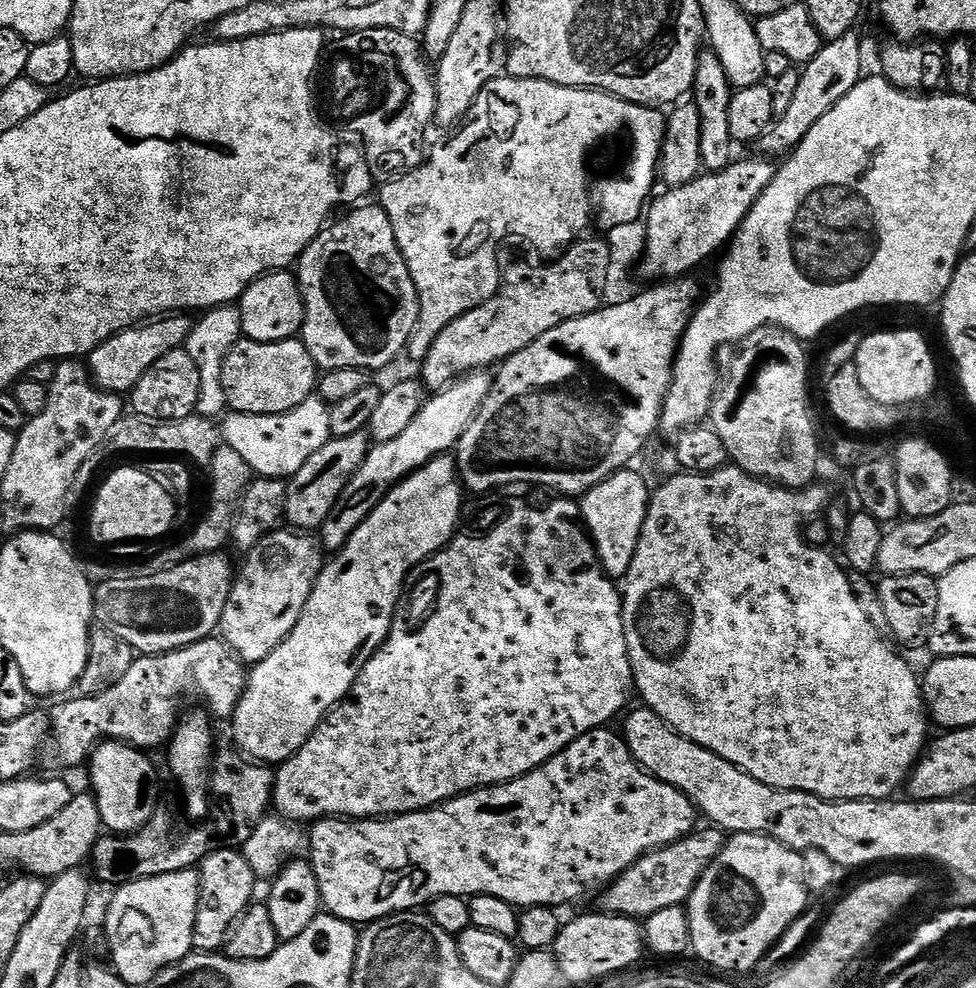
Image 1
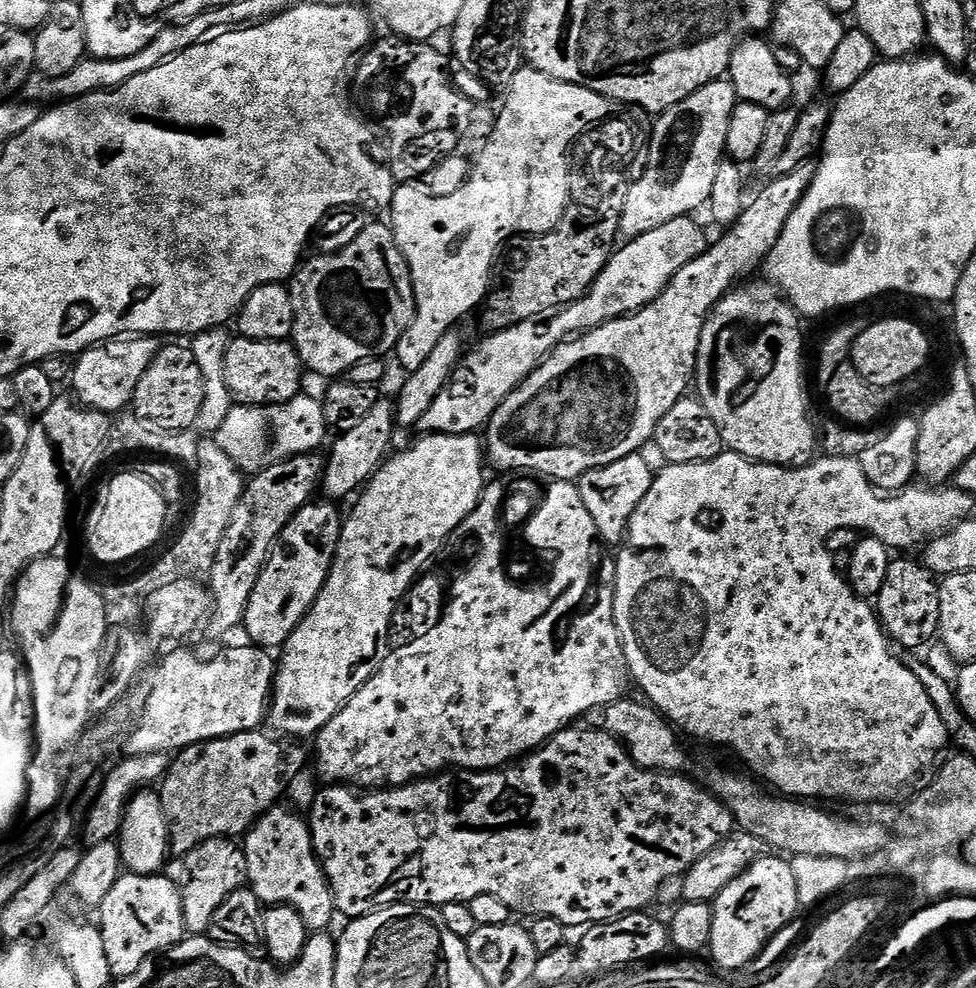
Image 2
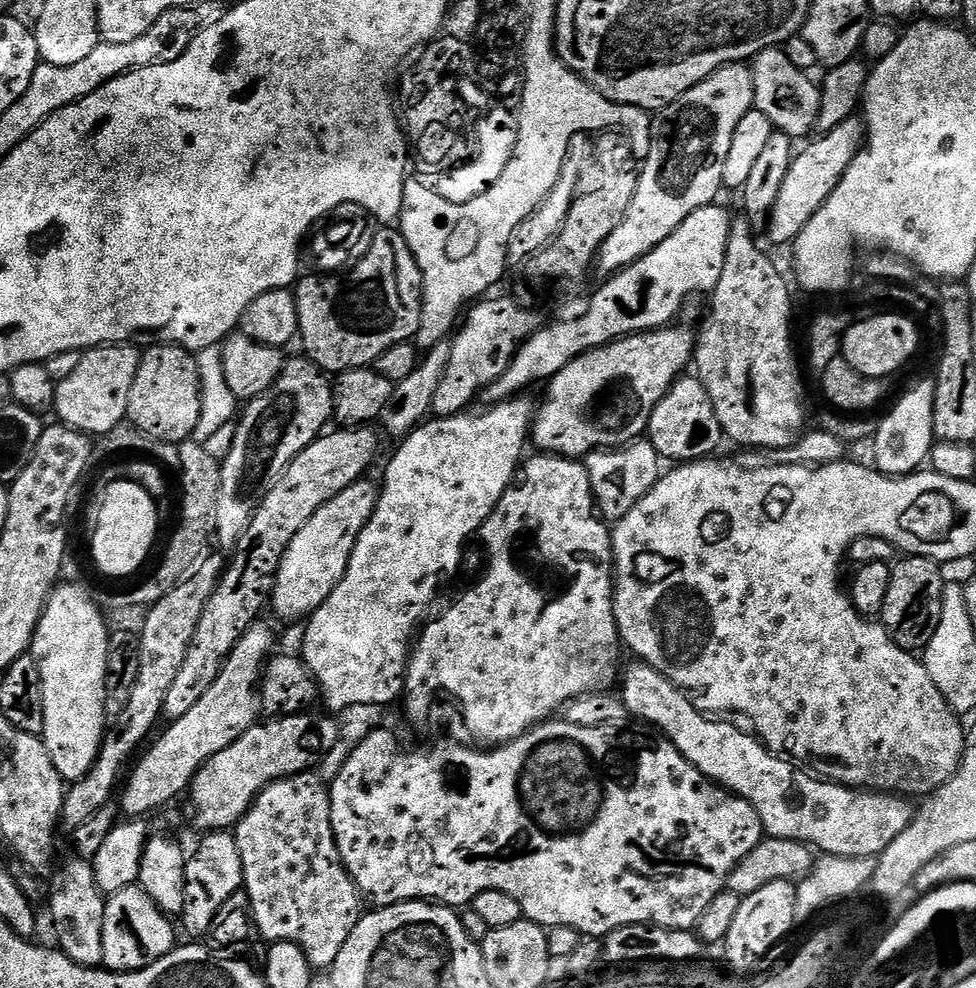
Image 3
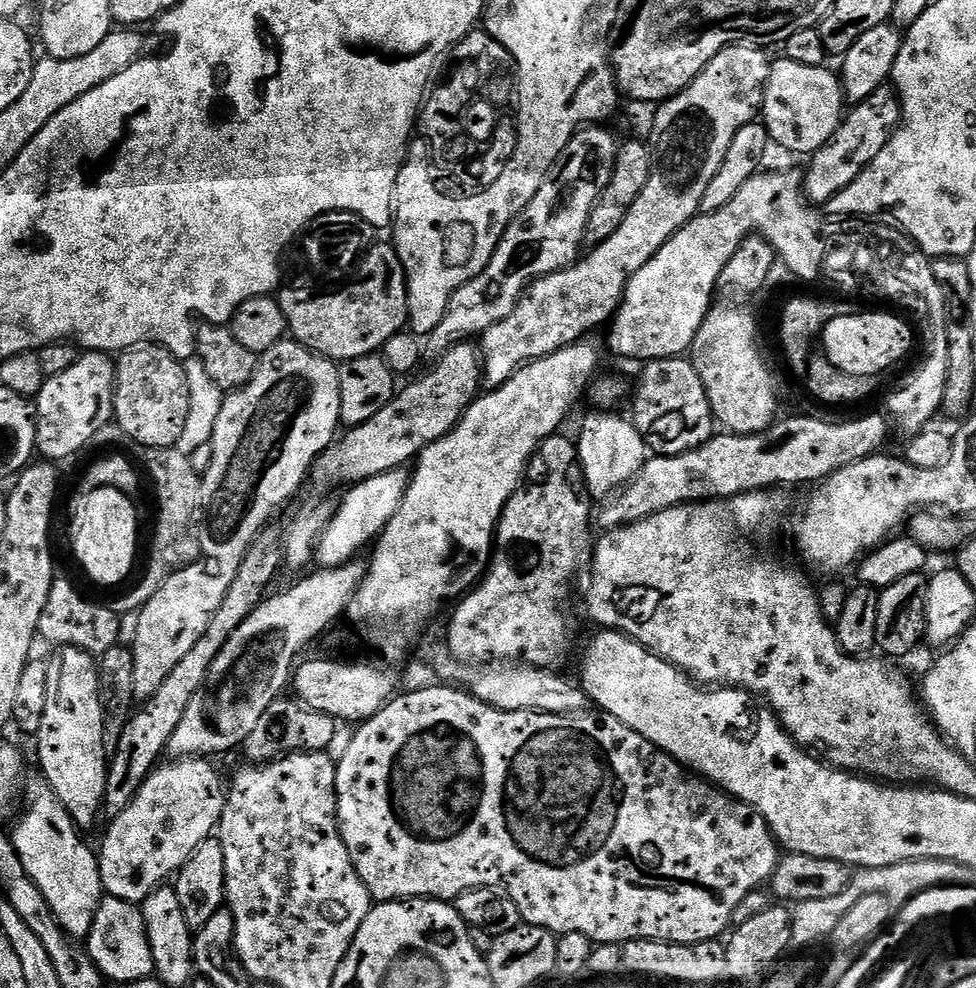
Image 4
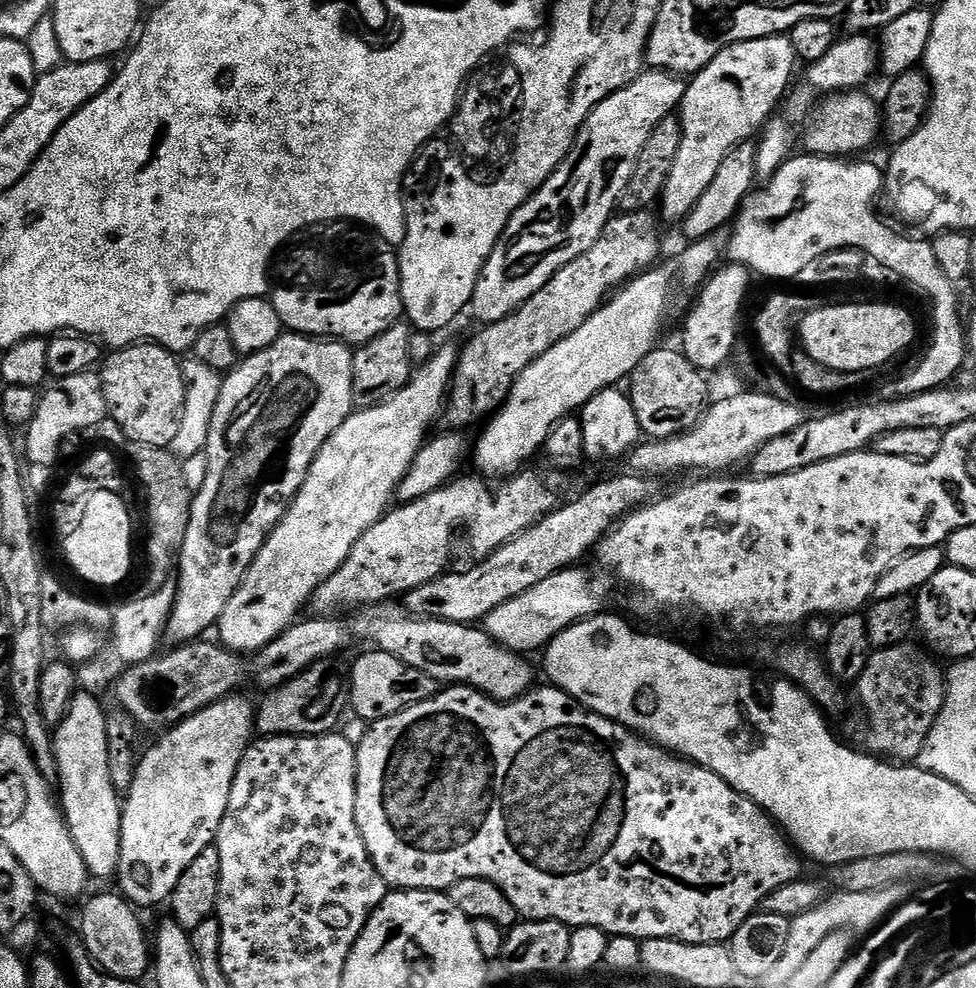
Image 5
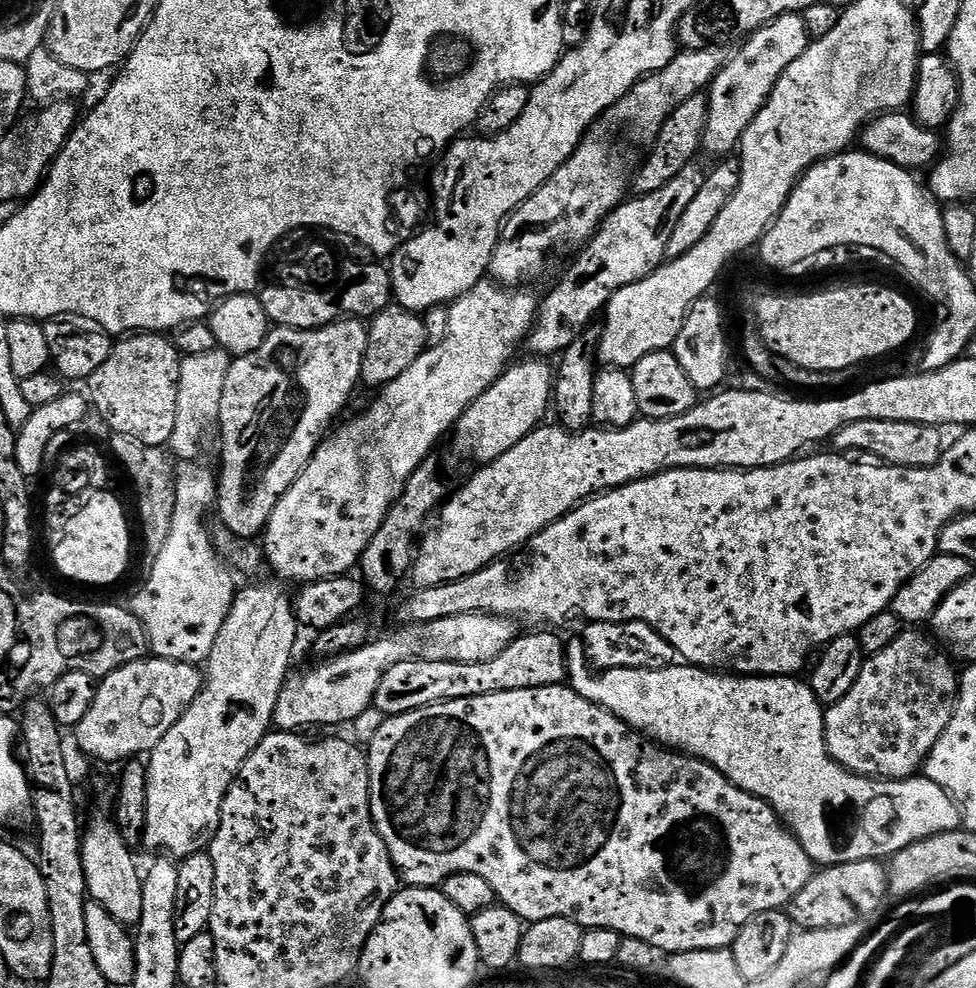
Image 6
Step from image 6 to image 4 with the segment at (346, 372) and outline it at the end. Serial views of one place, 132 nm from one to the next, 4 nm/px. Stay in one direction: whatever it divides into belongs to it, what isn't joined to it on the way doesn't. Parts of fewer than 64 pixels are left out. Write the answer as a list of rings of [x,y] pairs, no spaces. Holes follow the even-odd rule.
[[[291,338],[279,340],[273,348],[263,352],[260,356],[260,366],[257,368],[254,378],[250,383],[242,386],[236,392],[229,392],[225,395],[222,414],[218,414],[217,425],[214,426],[214,434],[212,435],[211,444],[214,448],[214,458],[212,458],[210,468],[202,474],[202,498],[204,499],[206,516],[208,512],[208,521],[204,524],[204,537],[200,540],[200,552],[204,556],[198,557],[193,564],[188,564],[185,568],[177,567],[172,571],[162,582],[158,594],[154,594],[154,598],[150,598],[150,602],[146,602],[144,607],[139,609],[137,638],[130,645],[134,654],[134,694],[137,701],[143,702],[149,700],[158,690],[158,686],[162,686],[162,682],[166,682],[170,670],[174,670],[174,666],[178,666],[178,662],[182,662],[182,658],[186,658],[186,654],[190,654],[190,650],[194,650],[195,644],[198,643],[198,638],[202,638],[202,634],[206,634],[206,626],[210,626],[210,618],[214,618],[218,606],[222,606],[222,600],[229,593],[230,586],[234,583],[234,578],[238,578],[238,570],[242,566],[242,562],[246,558],[250,546],[258,539],[260,533],[275,521],[272,519],[275,518],[276,511],[287,500],[295,498],[296,491],[304,484],[304,479],[306,481],[309,479],[312,465],[316,463],[316,460],[326,449],[332,447],[334,441],[337,439],[338,433],[342,428],[340,422],[341,410],[342,390],[340,389],[340,370],[337,361],[319,356],[316,352],[310,351],[306,346],[302,346],[297,340]]]

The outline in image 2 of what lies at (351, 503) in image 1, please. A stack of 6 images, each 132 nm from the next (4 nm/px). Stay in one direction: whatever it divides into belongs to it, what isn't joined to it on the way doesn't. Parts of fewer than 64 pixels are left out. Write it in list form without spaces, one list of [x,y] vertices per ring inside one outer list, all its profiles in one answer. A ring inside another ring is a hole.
[[[692,216],[674,218],[654,230],[633,235],[632,241],[625,248],[620,246],[613,251],[608,265],[604,267],[602,274],[598,274],[598,278],[592,284],[592,289],[585,296],[578,298],[573,304],[563,305],[547,318],[518,322],[514,326],[501,328],[488,334],[488,337],[469,356],[468,353],[461,355],[460,363],[454,369],[455,375],[440,391],[430,410],[426,414],[422,414],[418,425],[419,431],[424,434],[441,436],[466,436],[479,433],[492,419],[498,406],[502,406],[502,402],[506,402],[506,398],[510,398],[512,391],[526,377],[534,374],[534,370],[538,370],[540,363],[558,345],[563,344],[565,340],[571,340],[573,336],[578,336],[582,332],[589,332],[592,328],[602,326],[614,318],[637,312],[639,308],[645,308],[647,304],[654,302],[654,298],[658,298],[658,294],[662,294],[662,290],[668,285],[670,278],[674,278],[674,274],[678,274],[678,270],[682,270],[682,266],[686,266],[686,262],[698,258],[709,246],[709,237],[704,237],[703,230],[694,221]]]

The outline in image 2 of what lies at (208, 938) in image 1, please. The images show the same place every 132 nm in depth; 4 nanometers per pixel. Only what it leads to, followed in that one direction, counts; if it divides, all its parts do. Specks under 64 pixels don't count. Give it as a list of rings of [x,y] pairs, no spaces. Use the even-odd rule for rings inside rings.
[[[232,838],[211,840],[183,857],[182,864],[188,871],[188,881],[180,888],[184,931],[188,936],[203,936],[210,930],[210,922],[214,922],[214,914],[218,914],[218,908],[232,894],[245,887],[248,867],[244,849]]]

